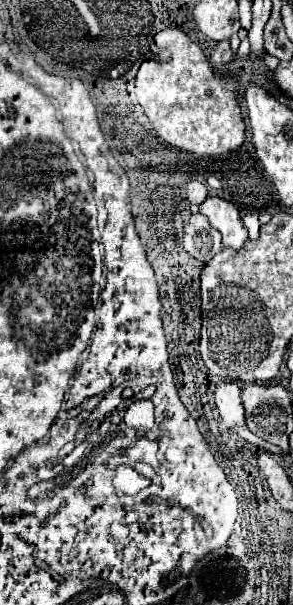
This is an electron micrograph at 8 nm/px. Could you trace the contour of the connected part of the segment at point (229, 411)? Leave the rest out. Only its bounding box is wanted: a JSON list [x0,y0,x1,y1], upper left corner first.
[215,379,245,427]

